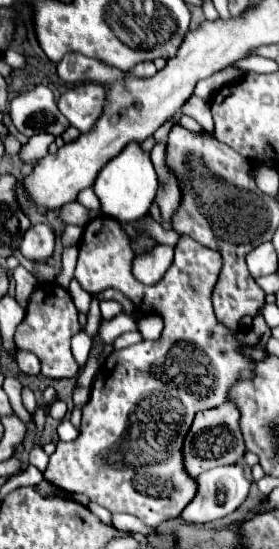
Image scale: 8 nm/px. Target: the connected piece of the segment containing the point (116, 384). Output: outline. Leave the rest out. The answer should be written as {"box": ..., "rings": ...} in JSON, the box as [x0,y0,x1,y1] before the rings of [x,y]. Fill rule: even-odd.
{"box":[43,216,251,526],"rings":[[[97,216],[87,222],[75,268],[75,278],[79,284],[89,294],[97,294],[107,288],[123,292],[133,302],[136,311],[139,309],[144,314],[153,312],[161,316],[165,328],[157,342],[139,342],[107,356],[105,370],[99,368],[95,374],[91,398],[85,406],[77,440],[57,444],[43,476],[47,482],[67,490],[69,494],[85,494],[89,500],[105,506],[113,514],[131,514],[147,526],[159,526],[163,520],[179,516],[197,492],[195,480],[181,470],[181,446],[195,412],[223,404],[229,386],[241,376],[251,376],[251,360],[237,352],[239,342],[233,338],[233,332],[221,326],[213,314],[211,297],[221,270],[221,254],[197,244],[187,234],[179,236],[173,266],[167,270],[161,284],[141,286],[129,274],[133,248],[131,236],[125,232],[123,224],[109,216]]]}

